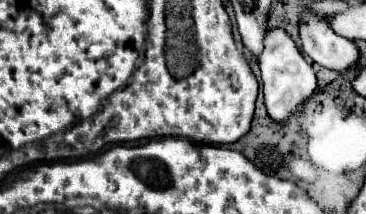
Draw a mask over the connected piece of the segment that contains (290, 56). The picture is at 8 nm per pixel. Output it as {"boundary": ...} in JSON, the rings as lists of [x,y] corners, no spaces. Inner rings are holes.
{"boundary":[[[273,28],[265,34],[263,40],[265,48],[261,52],[261,80],[263,80],[263,92],[265,92],[265,106],[273,120],[281,122],[291,112],[295,112],[303,102],[309,100],[313,90],[317,88],[315,72],[303,58],[303,54],[297,50],[295,42],[283,28]]]}

